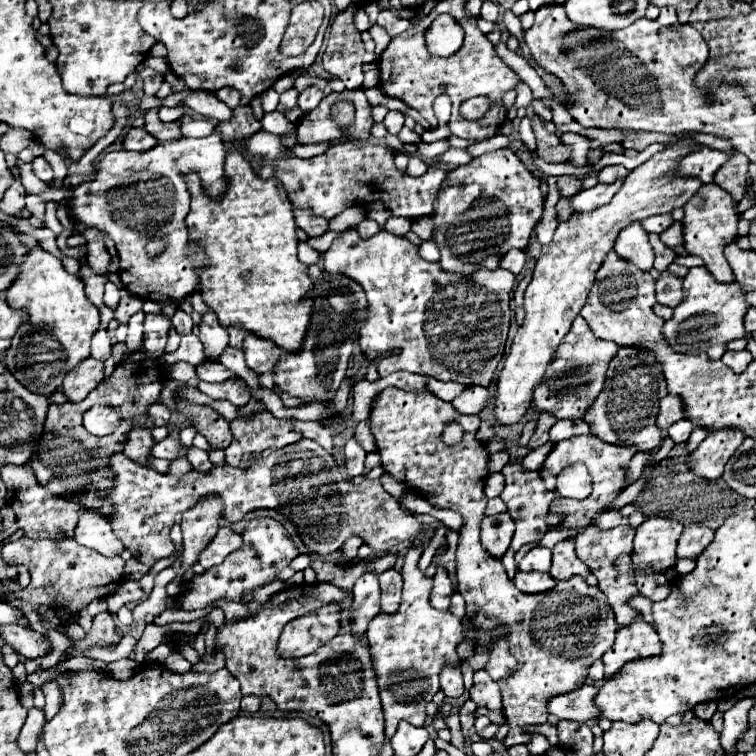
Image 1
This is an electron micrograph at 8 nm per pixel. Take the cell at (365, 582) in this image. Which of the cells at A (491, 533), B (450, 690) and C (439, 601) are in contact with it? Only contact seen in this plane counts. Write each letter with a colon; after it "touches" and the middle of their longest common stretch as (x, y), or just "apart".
A: apart
B: apart
C: apart

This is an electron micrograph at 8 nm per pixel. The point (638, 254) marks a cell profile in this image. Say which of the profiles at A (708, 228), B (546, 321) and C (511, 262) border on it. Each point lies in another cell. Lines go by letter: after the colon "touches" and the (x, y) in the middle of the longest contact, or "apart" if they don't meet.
A: apart
B: touches (621, 230)
C: apart

